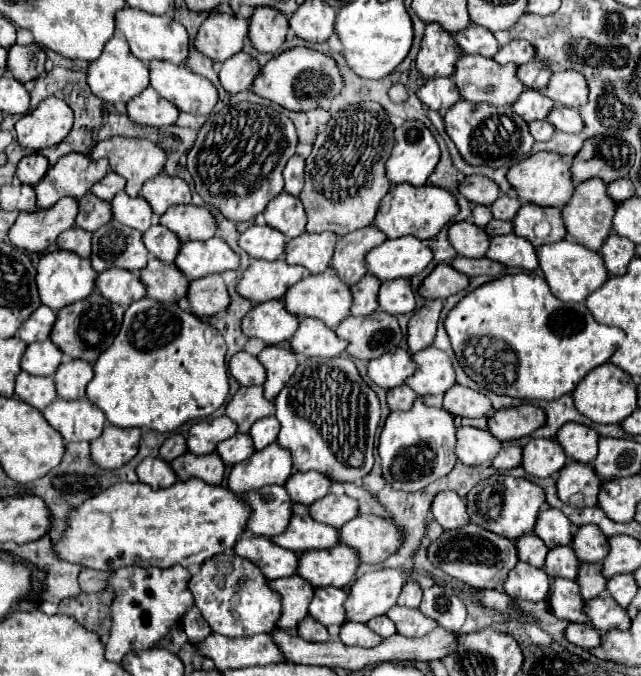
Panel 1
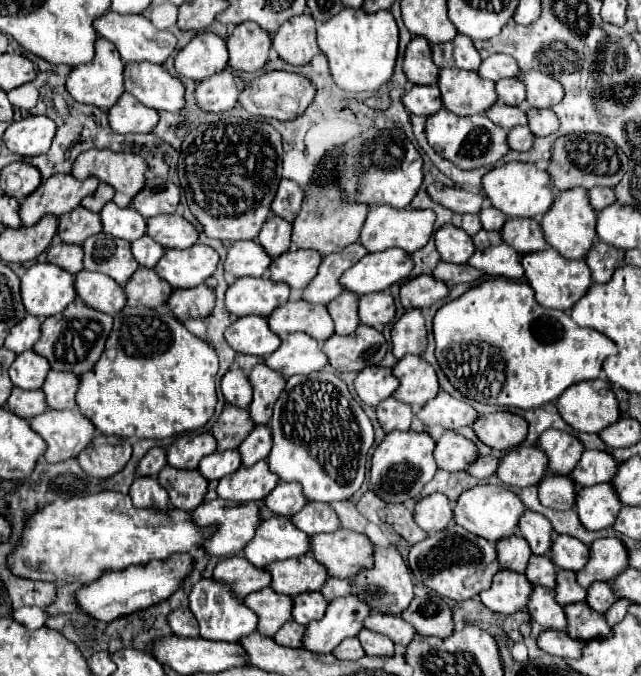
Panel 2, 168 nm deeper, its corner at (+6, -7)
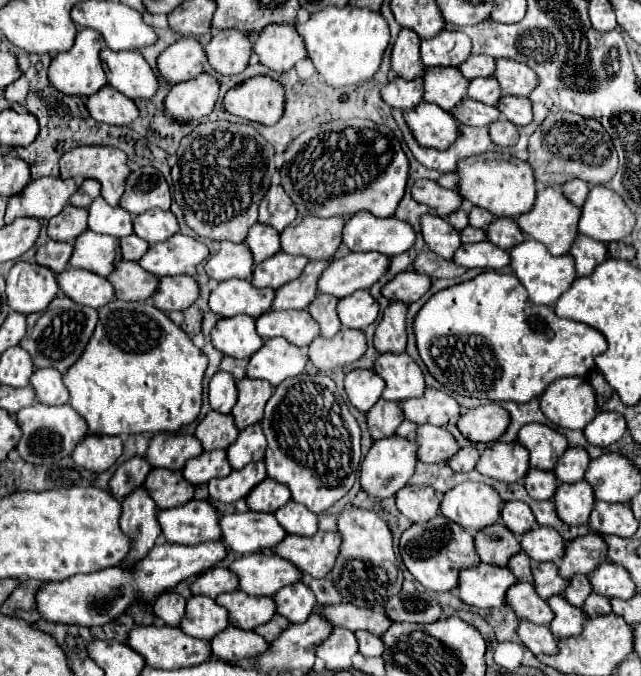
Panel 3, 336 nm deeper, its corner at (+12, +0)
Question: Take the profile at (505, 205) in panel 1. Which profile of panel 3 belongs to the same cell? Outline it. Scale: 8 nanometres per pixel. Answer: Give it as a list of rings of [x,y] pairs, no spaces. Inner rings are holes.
[[[474,206],[474,208],[470,210],[470,226],[474,226],[474,228],[486,230],[492,220],[494,220],[494,216],[492,216],[490,212],[482,210],[482,208],[476,208],[476,206]]]

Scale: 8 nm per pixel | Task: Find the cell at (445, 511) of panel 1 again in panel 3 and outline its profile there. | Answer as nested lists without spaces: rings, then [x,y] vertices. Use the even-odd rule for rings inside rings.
[[[408,484],[396,494],[396,506],[410,522],[428,522],[438,514],[440,498],[434,488]]]

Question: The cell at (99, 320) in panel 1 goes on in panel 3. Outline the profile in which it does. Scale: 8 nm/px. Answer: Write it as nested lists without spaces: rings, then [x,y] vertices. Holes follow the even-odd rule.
[[[58,294],[44,312],[28,316],[28,330],[20,340],[20,346],[32,356],[36,368],[56,368],[60,374],[64,374],[84,352],[96,328],[96,322],[98,322],[98,312],[94,308],[80,306],[68,300],[68,296]]]

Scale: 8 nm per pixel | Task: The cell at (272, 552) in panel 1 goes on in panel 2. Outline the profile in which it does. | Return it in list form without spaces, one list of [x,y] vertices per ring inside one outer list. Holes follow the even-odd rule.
[[[242,555],[220,559],[214,569],[214,577],[230,583],[230,587],[234,587],[234,593],[240,597],[246,597],[248,593],[260,591],[270,585],[270,573],[252,565]]]

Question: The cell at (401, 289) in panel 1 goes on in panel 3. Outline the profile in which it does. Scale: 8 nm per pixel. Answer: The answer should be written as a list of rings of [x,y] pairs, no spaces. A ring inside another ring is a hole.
[[[368,290],[354,292],[352,296],[346,296],[338,302],[336,312],[344,328],[364,330],[378,318],[378,302],[370,296]]]

